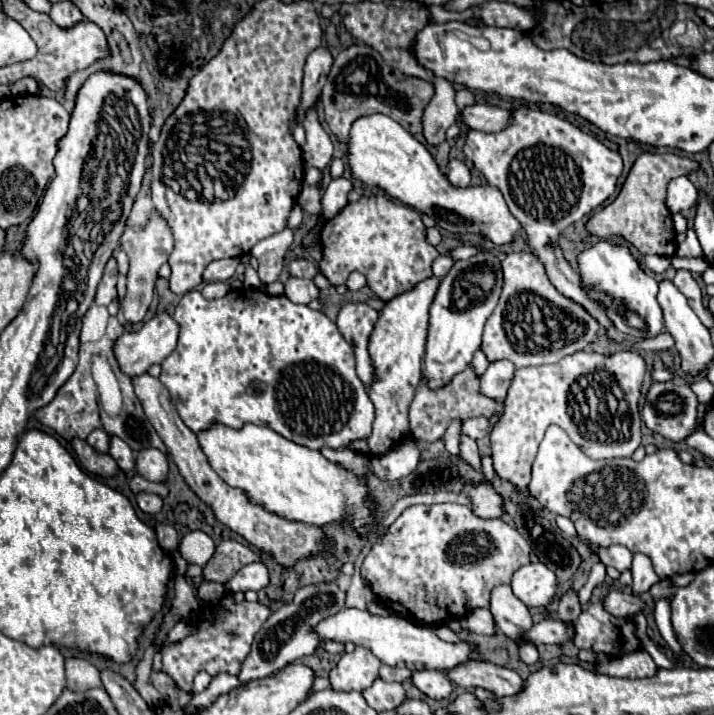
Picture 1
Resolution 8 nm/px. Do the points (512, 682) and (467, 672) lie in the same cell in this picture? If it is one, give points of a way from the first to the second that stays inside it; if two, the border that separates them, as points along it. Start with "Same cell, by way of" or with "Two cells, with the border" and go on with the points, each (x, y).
Same cell, by way of (506, 674), (471, 671)

